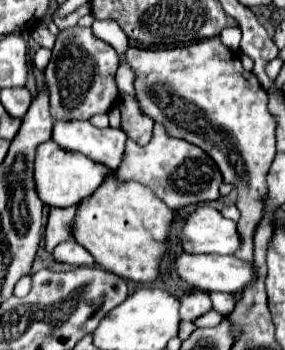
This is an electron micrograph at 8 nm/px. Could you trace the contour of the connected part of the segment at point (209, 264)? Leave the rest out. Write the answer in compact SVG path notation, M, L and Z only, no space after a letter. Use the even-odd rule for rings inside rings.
M181 254L175 258L175 272L189 286L229 294L245 290L255 278L253 264L219 254Z

